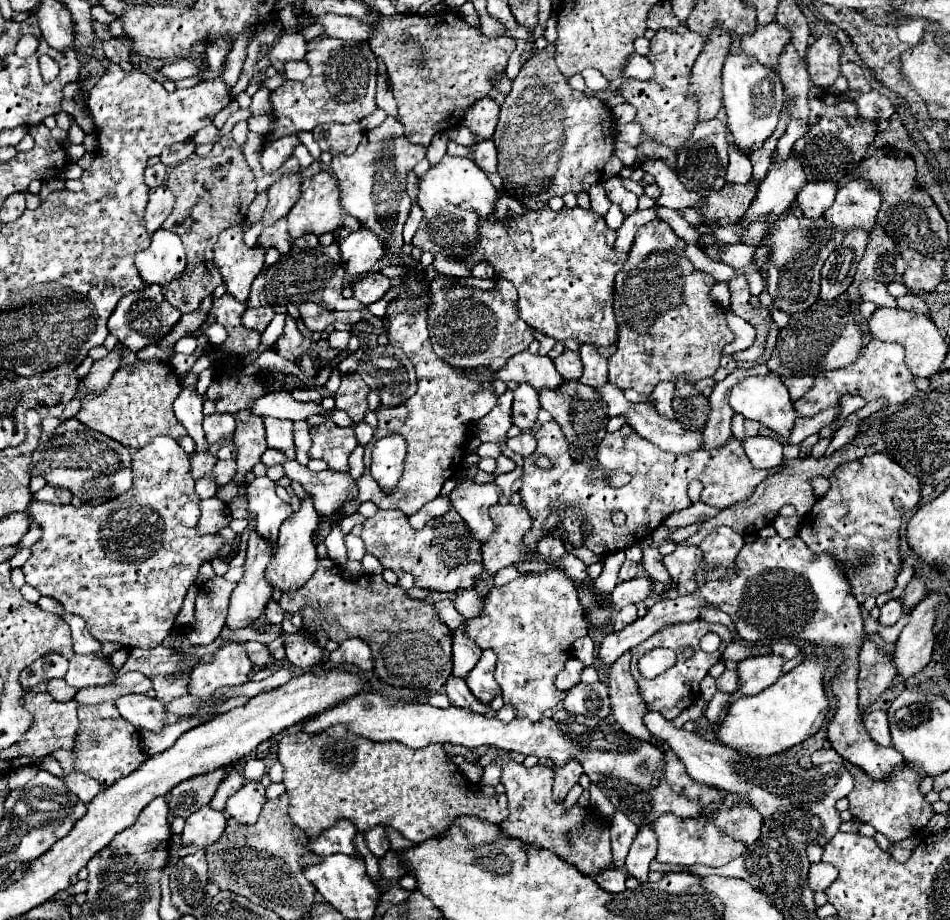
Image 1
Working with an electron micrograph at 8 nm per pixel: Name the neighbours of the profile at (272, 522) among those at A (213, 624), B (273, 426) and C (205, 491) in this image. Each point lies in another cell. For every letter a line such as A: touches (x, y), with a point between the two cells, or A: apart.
A: apart
B: apart
C: apart

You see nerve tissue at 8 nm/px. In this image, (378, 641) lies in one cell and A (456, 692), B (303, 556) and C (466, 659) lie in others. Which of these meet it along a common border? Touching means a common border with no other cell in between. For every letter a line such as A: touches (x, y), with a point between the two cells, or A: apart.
A: touches (445, 681)
B: touches (305, 583)
C: touches (451, 652)

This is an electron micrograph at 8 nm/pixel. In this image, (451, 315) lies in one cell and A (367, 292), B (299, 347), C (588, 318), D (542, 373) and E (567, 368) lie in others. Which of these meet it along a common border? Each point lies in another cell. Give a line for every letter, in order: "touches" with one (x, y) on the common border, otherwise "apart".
A: apart
B: apart
C: touches (516, 300)
D: touches (510, 357)
E: apart

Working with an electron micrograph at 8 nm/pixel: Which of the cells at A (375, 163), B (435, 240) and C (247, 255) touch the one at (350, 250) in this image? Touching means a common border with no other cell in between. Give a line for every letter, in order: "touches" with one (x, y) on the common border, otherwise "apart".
A: touches (377, 234)
B: apart
C: apart

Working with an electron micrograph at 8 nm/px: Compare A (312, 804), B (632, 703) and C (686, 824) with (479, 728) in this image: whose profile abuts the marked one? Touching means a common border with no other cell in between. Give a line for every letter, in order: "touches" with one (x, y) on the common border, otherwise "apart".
A: touches (371, 740)
B: touches (625, 731)
C: touches (682, 816)

